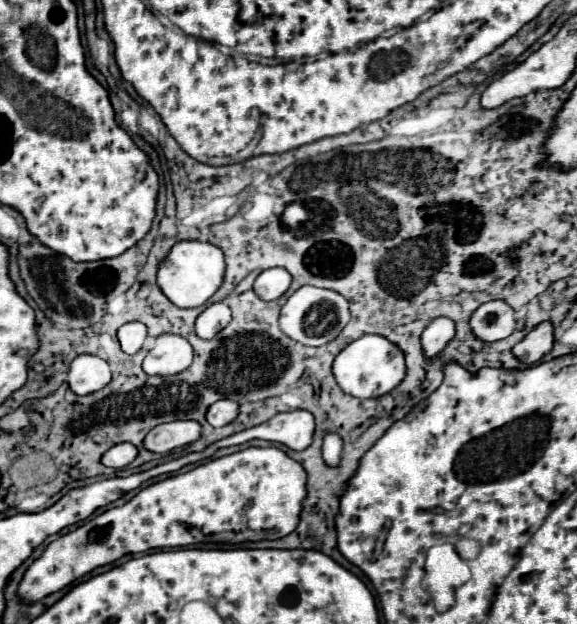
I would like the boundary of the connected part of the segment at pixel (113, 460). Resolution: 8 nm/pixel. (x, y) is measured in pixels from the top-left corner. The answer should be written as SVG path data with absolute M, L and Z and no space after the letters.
M119 443L117 447L111 447L105 455L103 455L103 463L107 467L115 467L115 469L123 469L127 467L131 461L135 461L139 449L133 443Z

